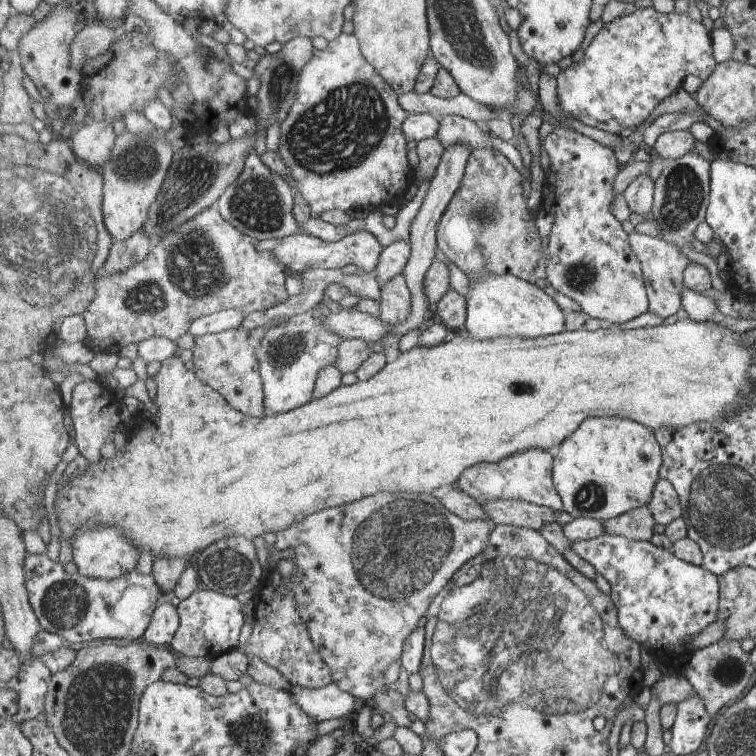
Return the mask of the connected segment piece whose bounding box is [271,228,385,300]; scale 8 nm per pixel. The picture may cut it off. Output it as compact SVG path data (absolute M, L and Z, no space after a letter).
M357 228L355 233L332 243L317 238L313 234L288 234L271 252L286 266L287 273L303 276L305 286L299 300L313 300L317 294L321 294L319 288L327 286L327 269L340 269L347 264L354 264L366 271L373 271L378 265L384 248L383 244L377 240L377 236Z

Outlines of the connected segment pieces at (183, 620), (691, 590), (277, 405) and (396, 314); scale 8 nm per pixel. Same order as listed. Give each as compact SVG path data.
M199 589L187 600L180 601L180 629L172 640L170 648L177 654L188 657L218 657L224 652L239 648L239 636L245 622L241 602L213 589Z
M607 532L594 539L575 541L571 548L591 563L598 574L609 582L612 602L618 608L620 628L629 639L635 639L645 645L650 634L663 634L661 644L665 648L695 653L691 644L709 625L718 620L720 578L703 565L694 565L681 560L672 549L657 547L650 541L638 541L623 535L610 535Z
M321 302L308 313L291 317L282 328L269 330L265 342L257 350L260 375L264 386L264 405L267 415L287 414L308 405L315 398L316 382L320 370L335 364L338 348L343 338L327 329L319 320L335 308L331 303Z
M404 272L382 288L380 316L389 325L401 325L412 313L412 292Z

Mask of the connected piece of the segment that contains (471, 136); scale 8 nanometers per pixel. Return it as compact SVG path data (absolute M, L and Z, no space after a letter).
M447 115L440 118L439 140L445 148L459 144L469 143L472 150L476 147L489 147L489 133L485 134L485 127L461 116Z

